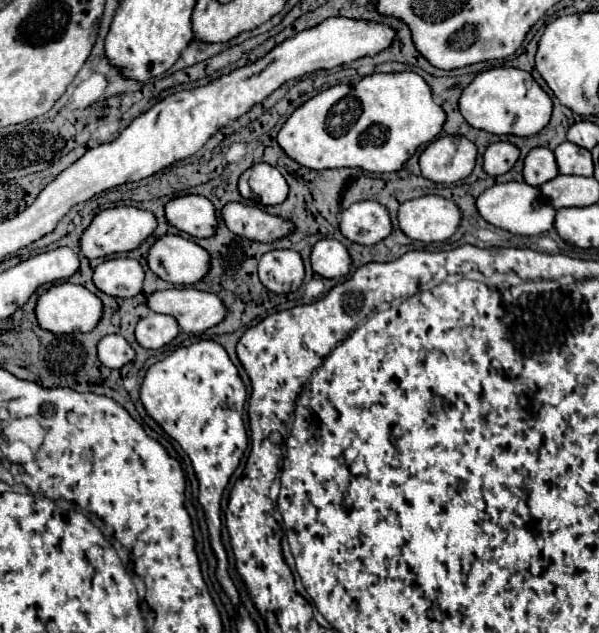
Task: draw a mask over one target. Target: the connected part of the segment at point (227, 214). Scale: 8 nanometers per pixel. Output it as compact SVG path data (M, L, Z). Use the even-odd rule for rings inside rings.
M227 203L221 209L221 217L227 229L235 235L261 243L273 243L275 239L281 239L293 231L293 225L289 221L243 203Z

